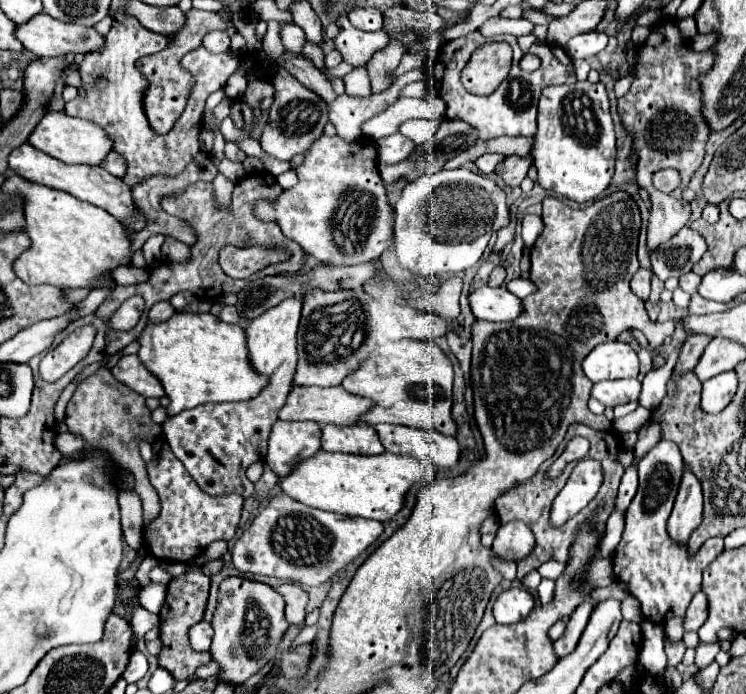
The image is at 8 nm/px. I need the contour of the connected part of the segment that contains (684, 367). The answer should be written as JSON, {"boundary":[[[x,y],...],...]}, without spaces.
{"boundary":[[[693,335],[685,341],[683,349],[681,349],[681,355],[679,355],[679,361],[675,365],[675,373],[681,375],[689,369],[693,369],[699,361],[699,357],[703,355],[703,349],[709,345],[711,337],[703,337],[703,335]]]}

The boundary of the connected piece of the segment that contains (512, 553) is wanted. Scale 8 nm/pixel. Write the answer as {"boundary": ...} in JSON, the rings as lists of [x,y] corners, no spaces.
{"boundary":[[[511,521],[507,525],[501,525],[491,549],[497,557],[517,563],[523,561],[523,557],[529,557],[533,545],[535,545],[535,537],[531,529],[527,529],[523,521]]]}

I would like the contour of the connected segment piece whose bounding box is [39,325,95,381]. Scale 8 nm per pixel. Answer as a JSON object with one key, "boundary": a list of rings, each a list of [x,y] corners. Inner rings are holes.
{"boundary":[[[79,327],[71,335],[65,337],[65,341],[49,351],[41,363],[39,363],[39,375],[45,381],[57,381],[61,379],[69,369],[73,369],[91,349],[95,339],[93,327]]]}

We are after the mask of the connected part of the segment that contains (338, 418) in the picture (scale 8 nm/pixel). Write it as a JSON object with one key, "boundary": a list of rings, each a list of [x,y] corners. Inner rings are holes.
{"boundary":[[[293,387],[287,405],[279,411],[279,419],[283,421],[315,421],[319,425],[339,425],[349,427],[361,421],[365,413],[373,409],[373,401],[347,393],[343,387]]]}

